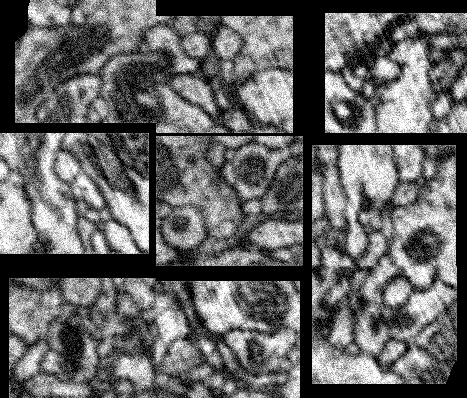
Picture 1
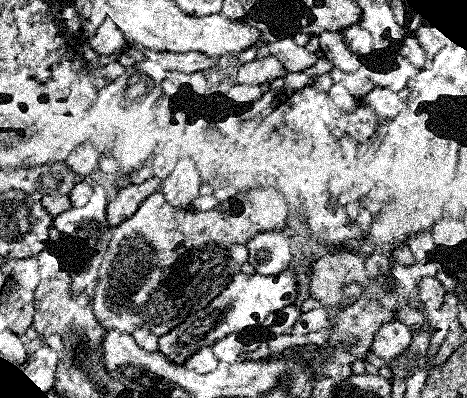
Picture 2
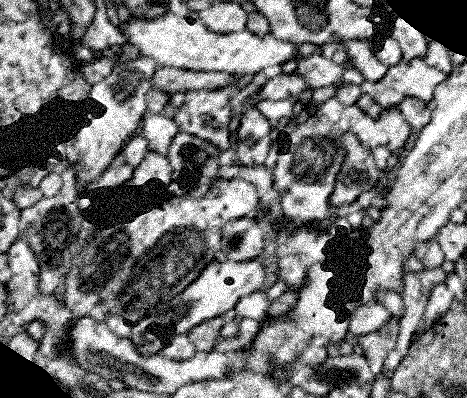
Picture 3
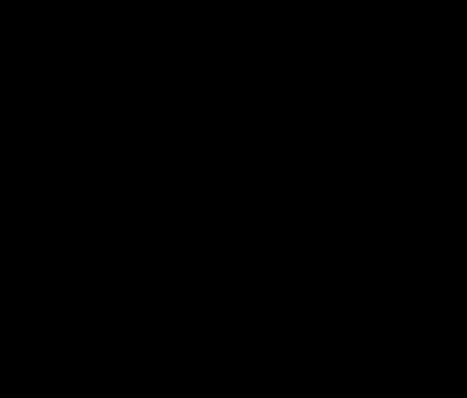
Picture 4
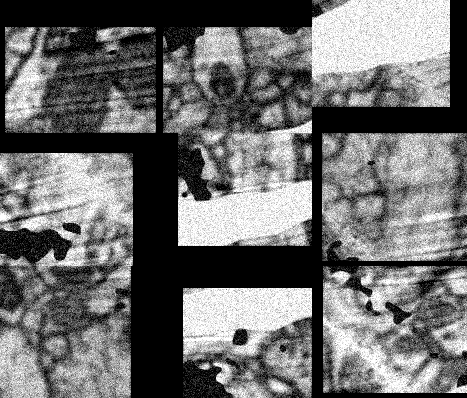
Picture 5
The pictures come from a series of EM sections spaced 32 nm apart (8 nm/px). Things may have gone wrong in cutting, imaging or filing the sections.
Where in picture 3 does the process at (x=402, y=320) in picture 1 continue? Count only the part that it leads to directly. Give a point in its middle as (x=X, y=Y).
(x=408, y=33)

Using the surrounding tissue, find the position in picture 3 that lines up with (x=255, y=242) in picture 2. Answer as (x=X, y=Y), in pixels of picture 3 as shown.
(x=225, y=226)

